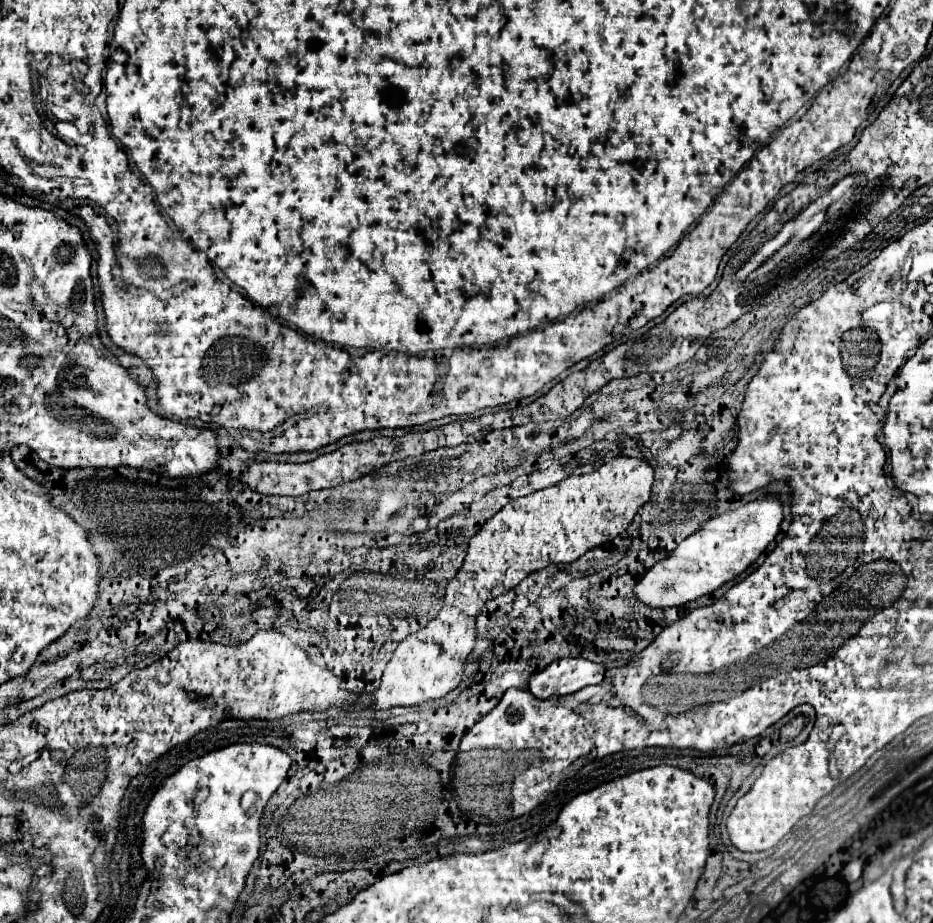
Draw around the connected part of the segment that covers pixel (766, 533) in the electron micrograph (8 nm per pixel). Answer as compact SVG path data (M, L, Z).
M766 496L738 510L724 512L706 522L704 528L680 542L672 554L656 562L634 586L634 596L650 608L672 608L712 594L722 584L742 574L776 538L782 522L782 506L776 496Z

